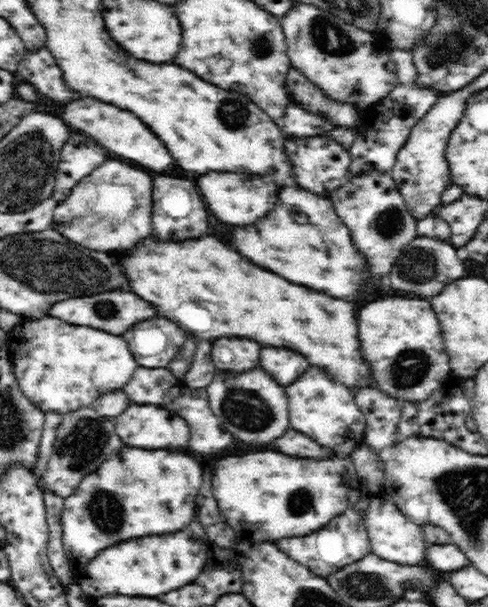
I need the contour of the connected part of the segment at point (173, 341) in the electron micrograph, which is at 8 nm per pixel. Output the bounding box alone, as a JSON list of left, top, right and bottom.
[125,316,189,369]

